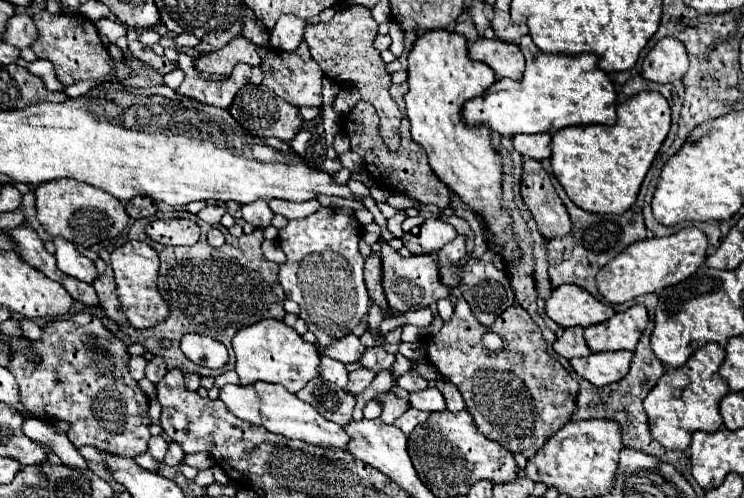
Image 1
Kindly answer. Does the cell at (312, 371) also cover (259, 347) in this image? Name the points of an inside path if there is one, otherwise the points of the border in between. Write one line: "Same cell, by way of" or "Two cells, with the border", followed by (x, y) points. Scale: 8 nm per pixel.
Same cell, by way of (261, 345)

